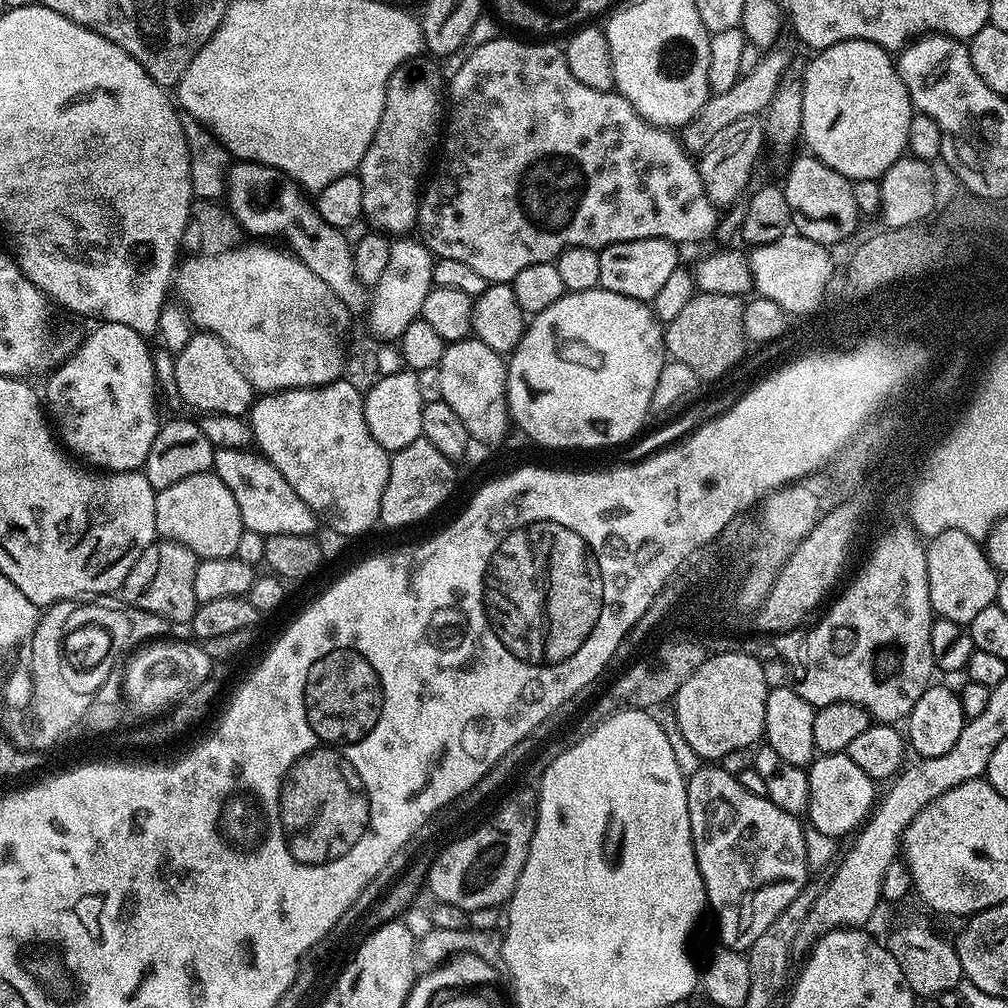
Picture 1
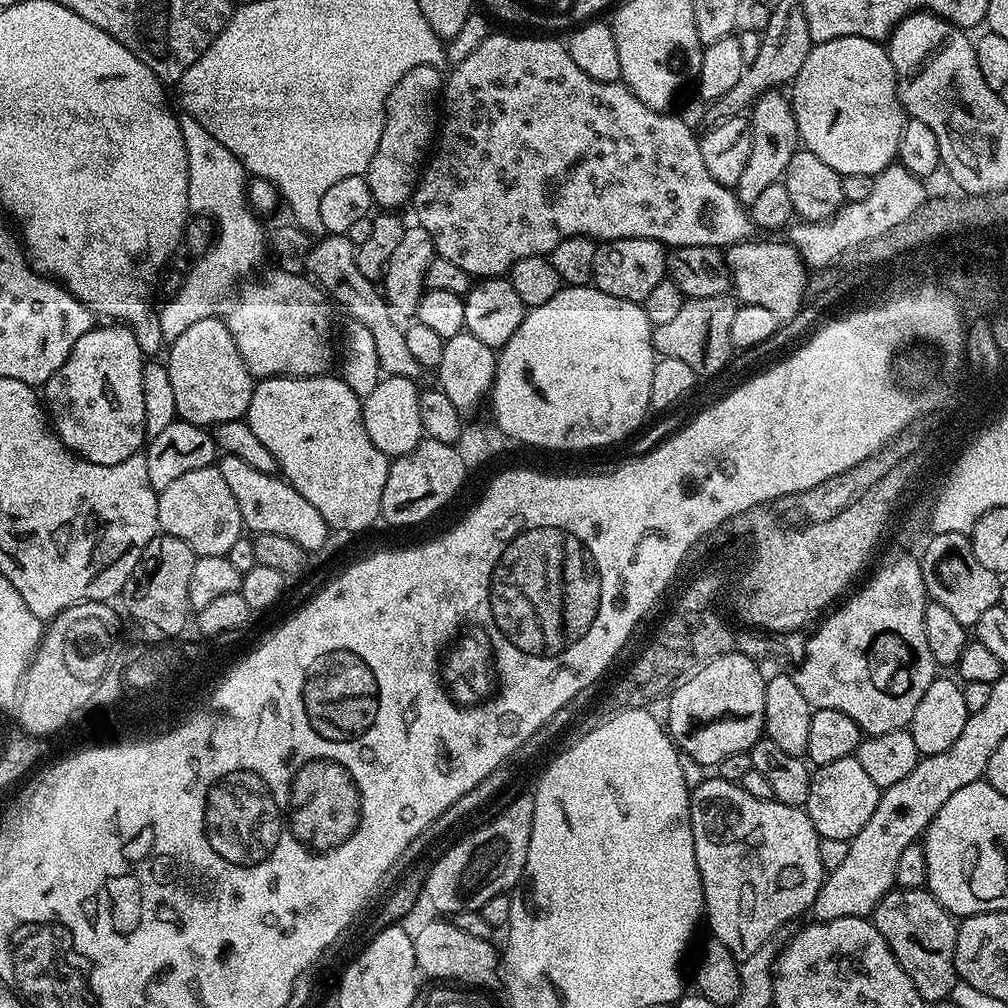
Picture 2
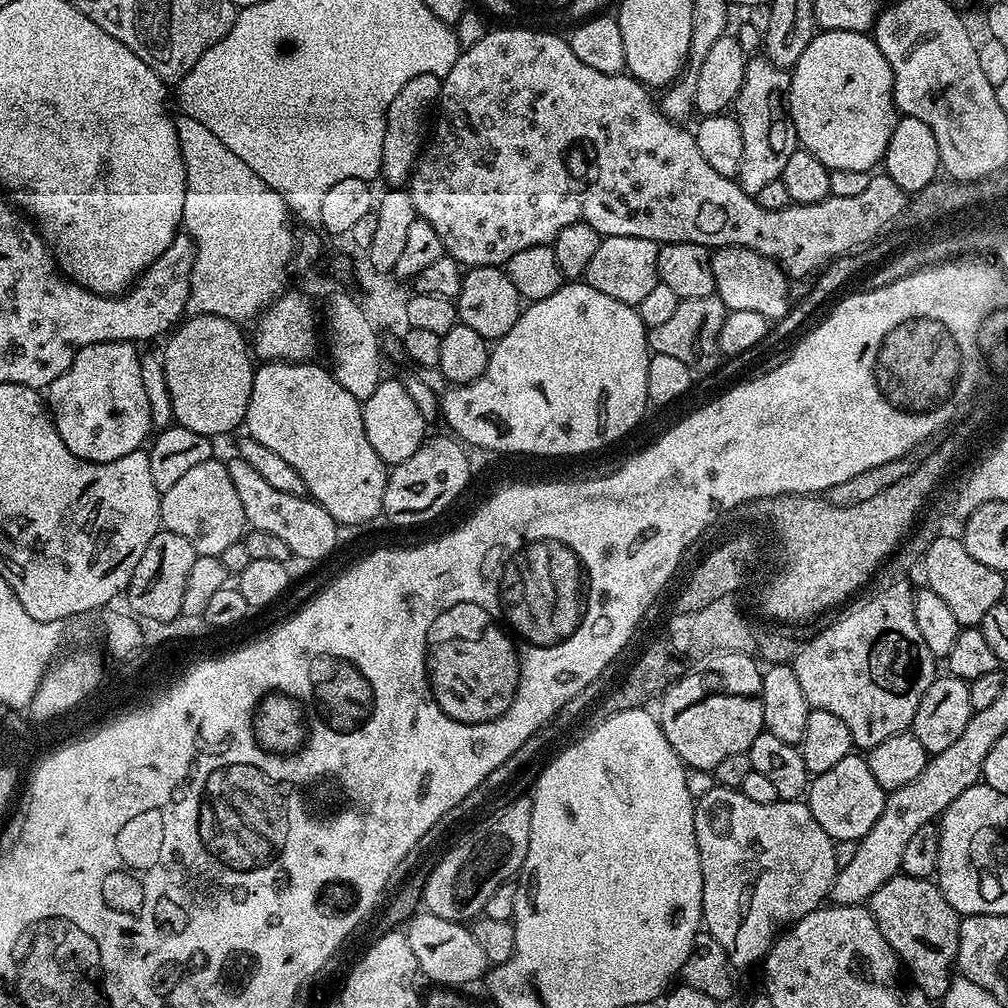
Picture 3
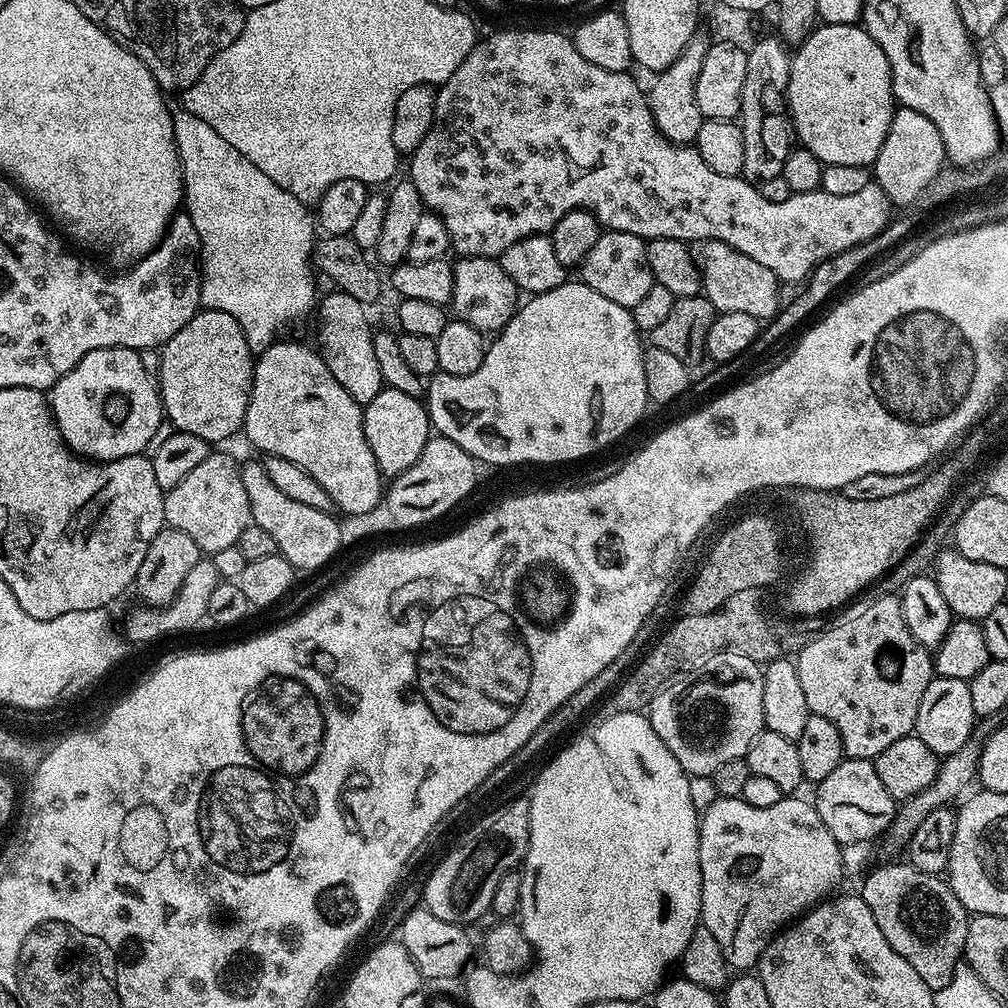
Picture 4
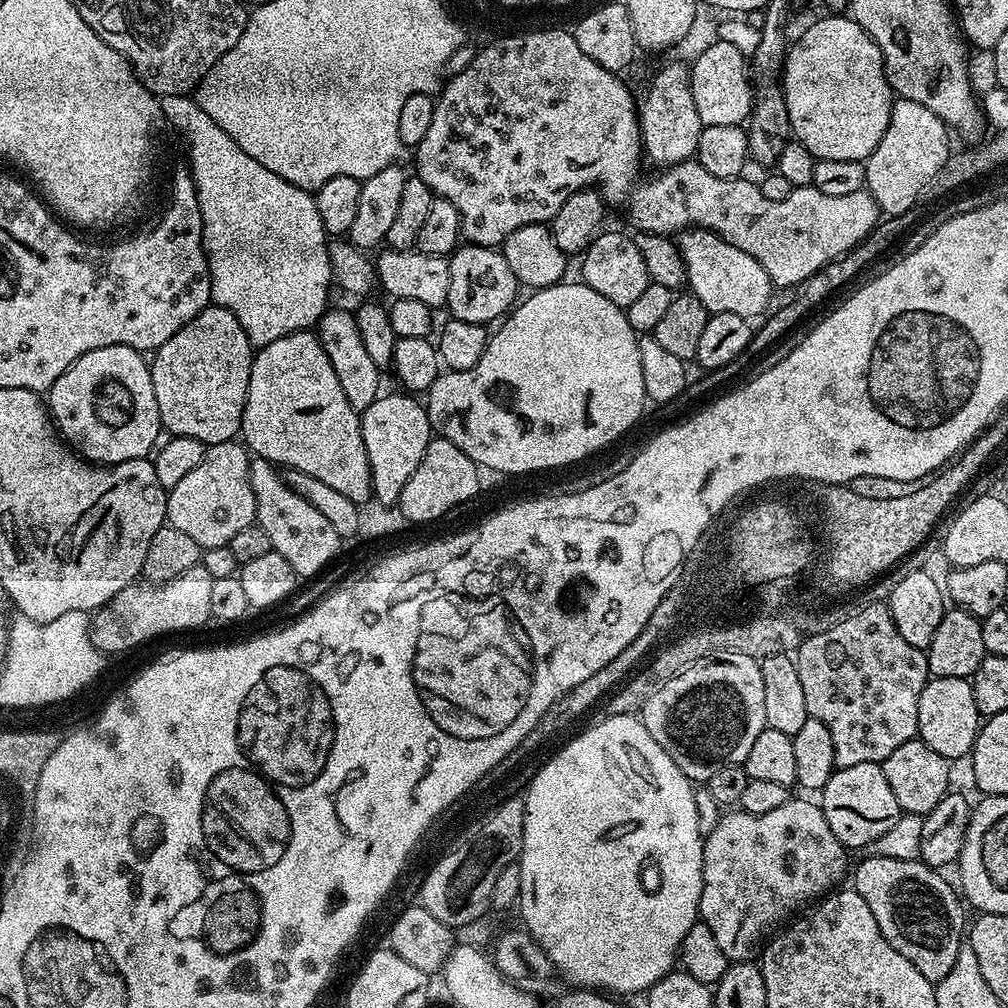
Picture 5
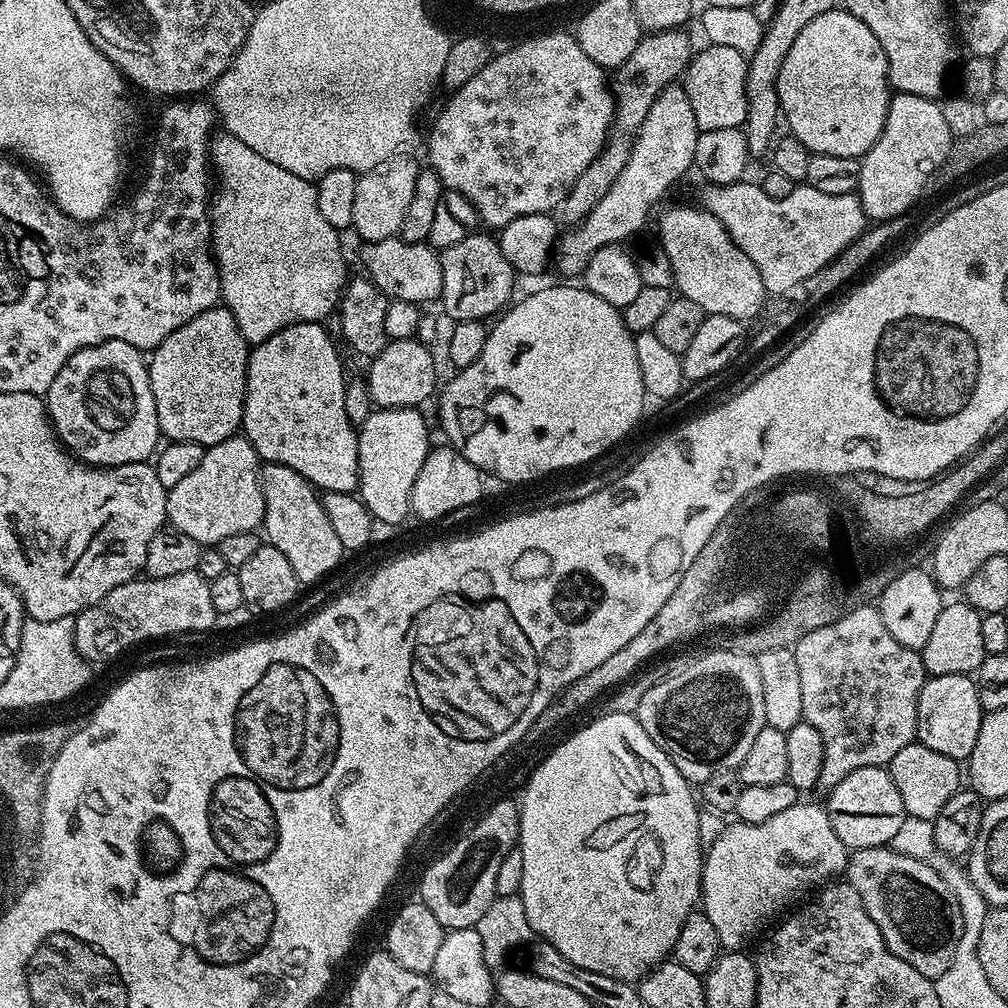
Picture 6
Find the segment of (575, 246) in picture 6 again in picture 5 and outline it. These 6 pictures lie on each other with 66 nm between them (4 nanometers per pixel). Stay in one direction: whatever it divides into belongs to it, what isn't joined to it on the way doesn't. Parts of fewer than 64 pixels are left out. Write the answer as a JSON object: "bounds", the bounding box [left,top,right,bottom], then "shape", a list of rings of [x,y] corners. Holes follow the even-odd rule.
{"bounds":[638,62,704,170],"shape":[[[683,62],[671,63],[649,82],[648,93],[638,104],[642,152],[660,170],[693,159],[698,150],[698,138],[704,129],[702,118],[698,118],[698,109],[694,106],[691,67]]]}

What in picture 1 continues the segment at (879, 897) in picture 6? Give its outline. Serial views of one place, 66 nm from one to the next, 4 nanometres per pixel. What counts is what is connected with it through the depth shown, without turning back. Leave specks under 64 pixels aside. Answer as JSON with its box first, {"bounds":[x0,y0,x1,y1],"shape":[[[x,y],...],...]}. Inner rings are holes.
{"bounds":[886,920,964,998],"shape":[[[908,920],[900,924],[886,939],[889,954],[902,966],[906,982],[917,998],[941,996],[943,992],[956,992],[964,980],[962,962],[958,962],[956,945],[951,939],[939,936],[934,929],[928,928],[924,920]]]}

